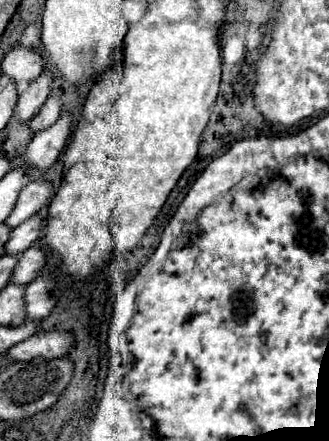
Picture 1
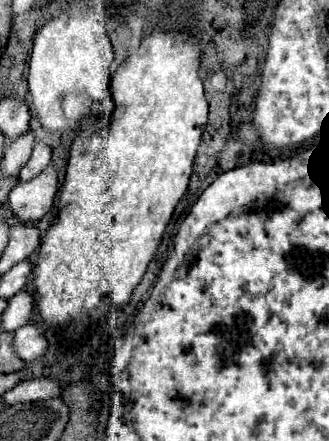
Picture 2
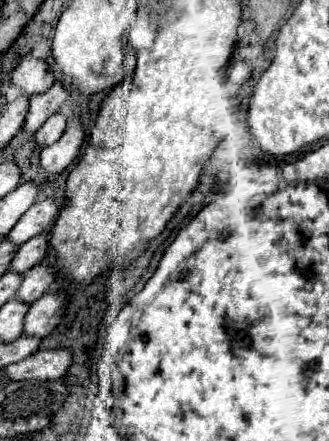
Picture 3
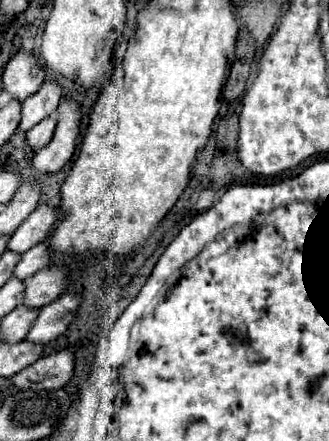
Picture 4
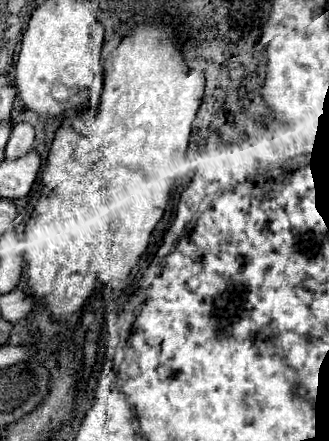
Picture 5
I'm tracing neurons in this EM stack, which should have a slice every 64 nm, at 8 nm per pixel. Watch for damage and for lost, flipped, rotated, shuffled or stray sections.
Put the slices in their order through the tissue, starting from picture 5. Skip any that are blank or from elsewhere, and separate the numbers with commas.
5, 2, 1, 3, 4

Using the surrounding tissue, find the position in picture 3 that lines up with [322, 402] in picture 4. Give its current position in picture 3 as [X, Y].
[318, 386]

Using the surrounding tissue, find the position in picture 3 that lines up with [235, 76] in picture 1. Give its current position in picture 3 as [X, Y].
[237, 99]

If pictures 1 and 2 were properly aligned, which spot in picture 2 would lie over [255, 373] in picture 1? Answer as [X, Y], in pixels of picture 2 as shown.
[256, 401]

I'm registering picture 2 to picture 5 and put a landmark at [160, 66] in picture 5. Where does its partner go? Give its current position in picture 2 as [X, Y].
[172, 86]

